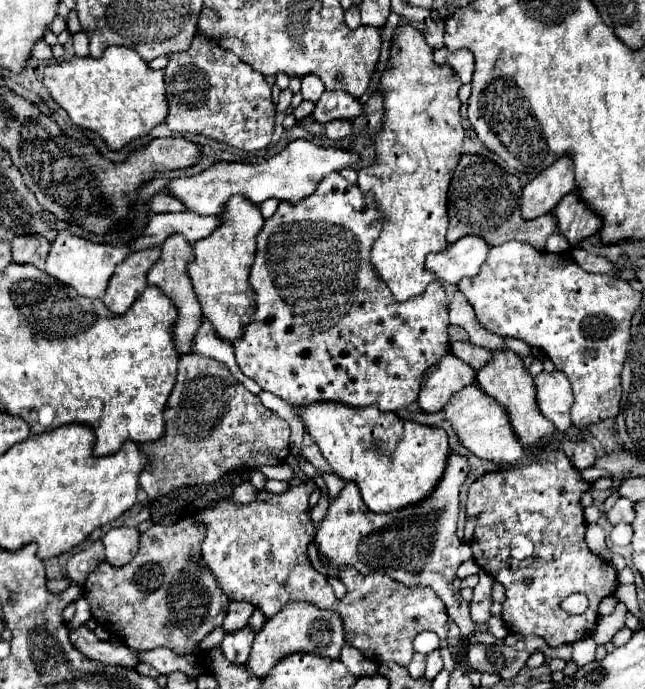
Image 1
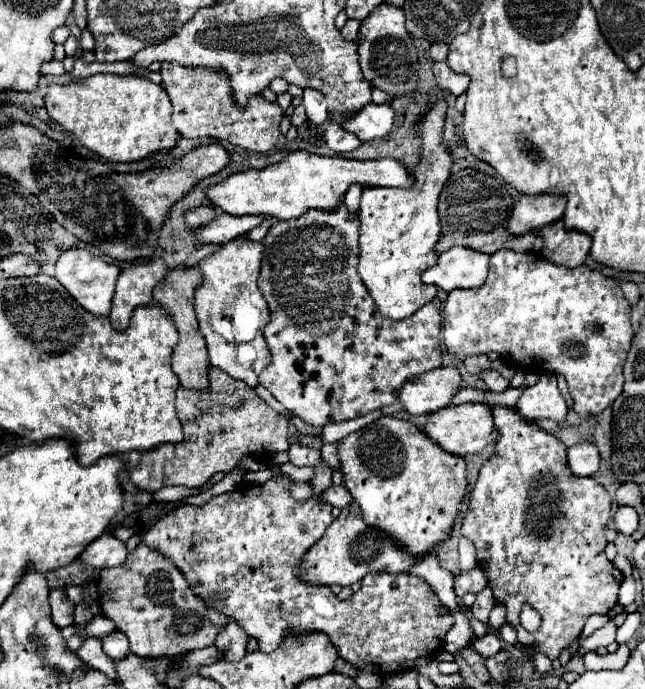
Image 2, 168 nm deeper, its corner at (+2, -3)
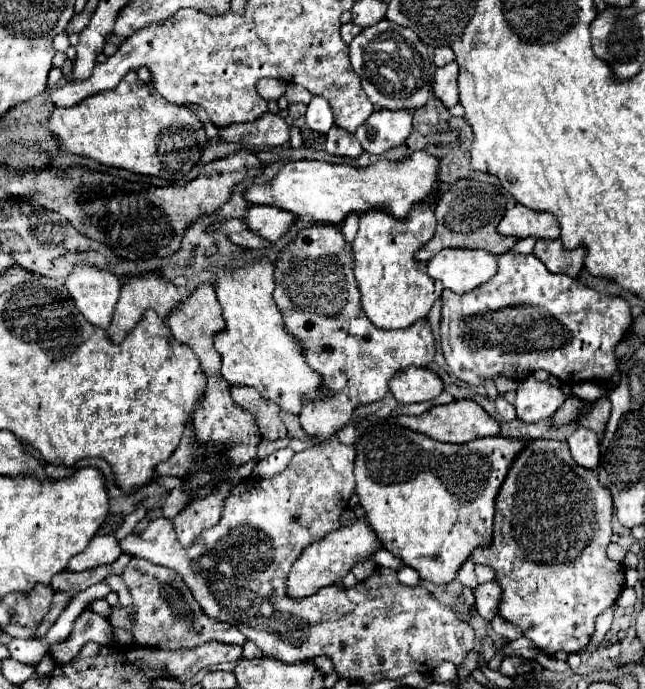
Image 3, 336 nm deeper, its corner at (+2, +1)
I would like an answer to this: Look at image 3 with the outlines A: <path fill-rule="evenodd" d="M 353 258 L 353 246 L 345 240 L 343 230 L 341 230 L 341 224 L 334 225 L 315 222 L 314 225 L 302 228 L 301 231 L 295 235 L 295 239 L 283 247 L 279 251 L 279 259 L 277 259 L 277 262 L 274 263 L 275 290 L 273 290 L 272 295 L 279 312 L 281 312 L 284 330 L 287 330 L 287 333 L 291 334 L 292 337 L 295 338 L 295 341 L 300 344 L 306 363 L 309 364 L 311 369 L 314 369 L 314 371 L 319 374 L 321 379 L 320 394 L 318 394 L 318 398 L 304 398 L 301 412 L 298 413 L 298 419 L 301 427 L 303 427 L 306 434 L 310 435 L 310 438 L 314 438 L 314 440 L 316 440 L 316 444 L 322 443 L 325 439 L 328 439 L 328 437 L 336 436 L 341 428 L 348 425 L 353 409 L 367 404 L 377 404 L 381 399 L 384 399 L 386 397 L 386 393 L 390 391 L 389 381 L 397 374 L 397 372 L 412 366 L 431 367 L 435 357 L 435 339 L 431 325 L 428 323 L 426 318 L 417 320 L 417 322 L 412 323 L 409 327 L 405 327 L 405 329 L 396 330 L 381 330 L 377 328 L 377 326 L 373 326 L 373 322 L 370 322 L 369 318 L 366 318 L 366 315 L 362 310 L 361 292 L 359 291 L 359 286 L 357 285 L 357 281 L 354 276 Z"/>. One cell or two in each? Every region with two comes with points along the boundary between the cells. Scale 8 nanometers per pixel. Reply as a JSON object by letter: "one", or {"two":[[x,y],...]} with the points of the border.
{"A":"one"}

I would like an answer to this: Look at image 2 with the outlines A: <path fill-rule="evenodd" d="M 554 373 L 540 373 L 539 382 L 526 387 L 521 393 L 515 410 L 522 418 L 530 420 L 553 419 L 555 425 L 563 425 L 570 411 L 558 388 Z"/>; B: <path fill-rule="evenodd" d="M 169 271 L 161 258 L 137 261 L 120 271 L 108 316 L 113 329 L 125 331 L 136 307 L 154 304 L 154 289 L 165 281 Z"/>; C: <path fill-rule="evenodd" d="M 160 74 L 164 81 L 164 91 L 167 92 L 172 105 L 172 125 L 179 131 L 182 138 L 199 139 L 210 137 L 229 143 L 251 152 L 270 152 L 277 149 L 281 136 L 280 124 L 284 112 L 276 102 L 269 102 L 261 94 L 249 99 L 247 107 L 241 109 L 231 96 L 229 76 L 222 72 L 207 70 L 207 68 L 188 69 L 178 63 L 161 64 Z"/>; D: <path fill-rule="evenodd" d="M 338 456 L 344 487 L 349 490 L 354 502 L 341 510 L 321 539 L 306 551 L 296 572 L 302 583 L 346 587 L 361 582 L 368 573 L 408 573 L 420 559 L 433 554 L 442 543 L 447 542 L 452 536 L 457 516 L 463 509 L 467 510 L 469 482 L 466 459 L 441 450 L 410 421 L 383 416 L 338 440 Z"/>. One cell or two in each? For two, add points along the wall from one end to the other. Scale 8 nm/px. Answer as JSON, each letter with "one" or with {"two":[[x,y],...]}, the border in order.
{"A":"one","B":"one","C":"one","D":{"two":[[354,502],[358,505],[362,518],[368,524],[382,530],[399,547],[420,558]]}}

